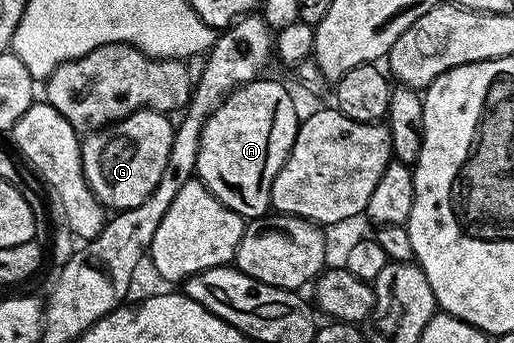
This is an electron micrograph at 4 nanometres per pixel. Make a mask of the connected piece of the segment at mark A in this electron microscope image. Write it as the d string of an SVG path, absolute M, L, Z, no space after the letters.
M266 78L243 84L229 93L221 102L221 106L217 106L217 110L213 110L213 114L205 122L197 150L195 176L225 207L236 212L238 216L252 221L268 215L273 178L277 178L297 138L300 123L301 112L295 109L295 100L287 93L285 85Z

